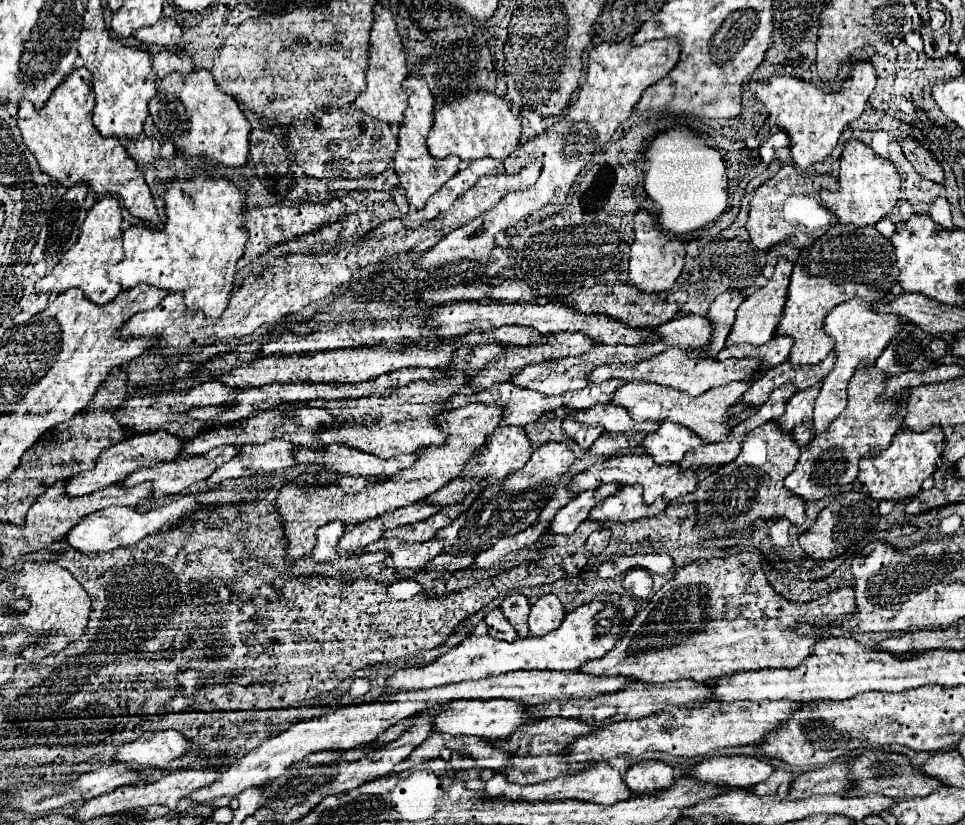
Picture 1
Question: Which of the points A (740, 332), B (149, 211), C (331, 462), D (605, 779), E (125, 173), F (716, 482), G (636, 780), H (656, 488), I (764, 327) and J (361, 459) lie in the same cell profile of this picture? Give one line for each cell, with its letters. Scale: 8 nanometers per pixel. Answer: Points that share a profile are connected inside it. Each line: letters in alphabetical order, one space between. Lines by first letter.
A I
B E
C J
D
F
G
H

